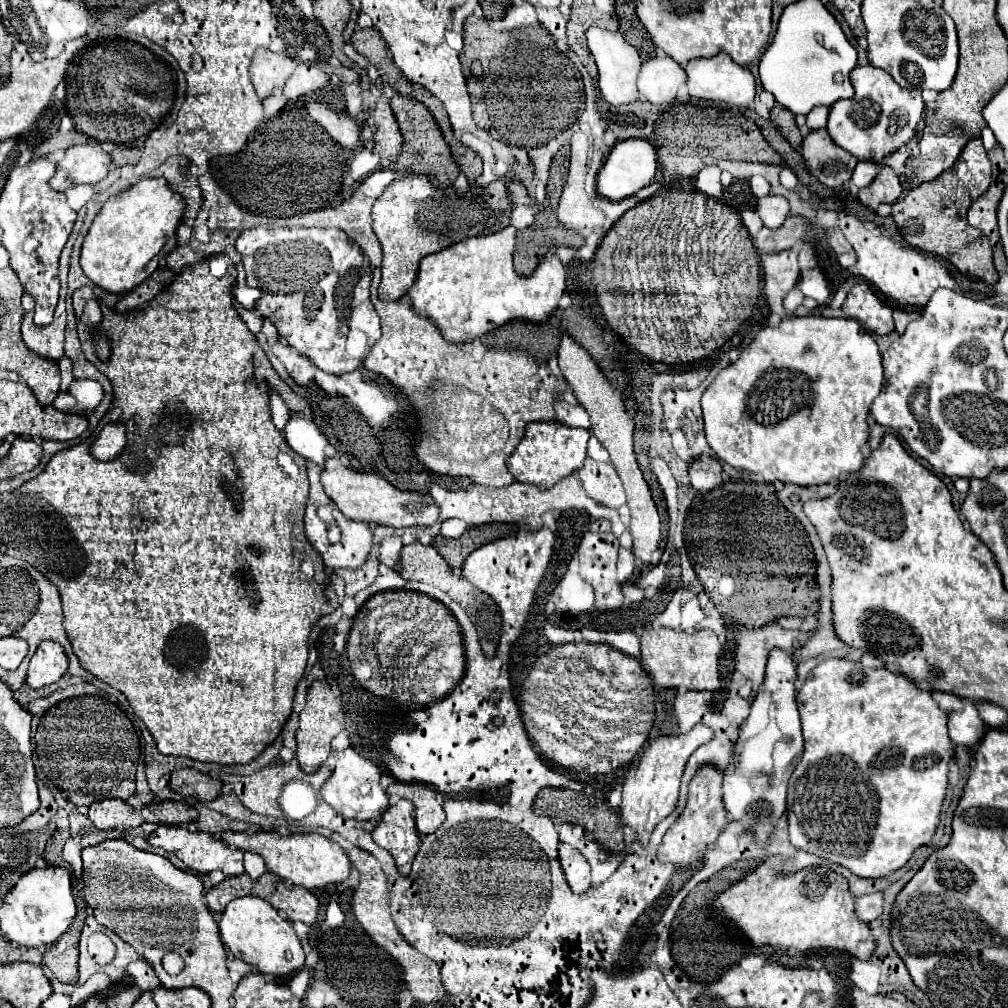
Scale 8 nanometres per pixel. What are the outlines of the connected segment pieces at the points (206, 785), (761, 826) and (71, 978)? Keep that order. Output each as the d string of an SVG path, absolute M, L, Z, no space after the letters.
M182 768L182 770L172 772L168 786L182 796L192 796L196 800L210 802L210 800L218 798L224 784L222 784L222 780L202 774L194 768Z
M780 648L770 650L764 684L752 702L750 716L740 726L740 736L738 736L736 748L734 748L734 772L728 772L724 776L724 806L732 820L742 822L756 834L758 844L766 844L768 834L772 834L778 818L784 814L786 786L788 786L788 780L790 780L796 764L800 762L803 755L804 741L801 720L798 718L798 710L796 710L796 686L794 686L796 676L798 676L798 672L796 672L796 664L792 662L792 654L788 654Z
M80 910L76 916L76 922L68 928L68 932L62 934L60 940L56 940L48 950L44 952L42 964L50 968L52 976L58 978L60 982L76 982L78 980L78 940L80 940L80 930L84 926L86 912Z

